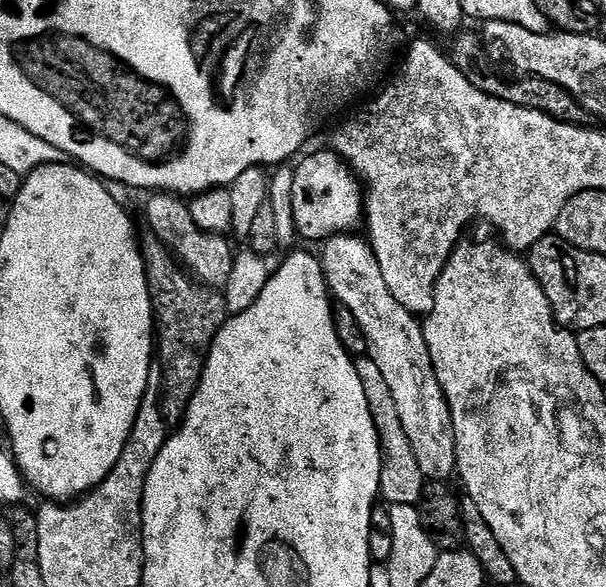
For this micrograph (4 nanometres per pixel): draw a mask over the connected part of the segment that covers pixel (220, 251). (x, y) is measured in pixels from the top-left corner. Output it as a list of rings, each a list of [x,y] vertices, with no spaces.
[[[157,191],[150,197],[153,198],[145,205],[145,217],[153,228],[150,229],[152,236],[162,241],[174,258],[202,285],[223,287],[231,276],[235,256],[235,249],[229,246],[230,238],[220,233],[203,231],[203,227],[191,219],[189,206],[180,196]]]

